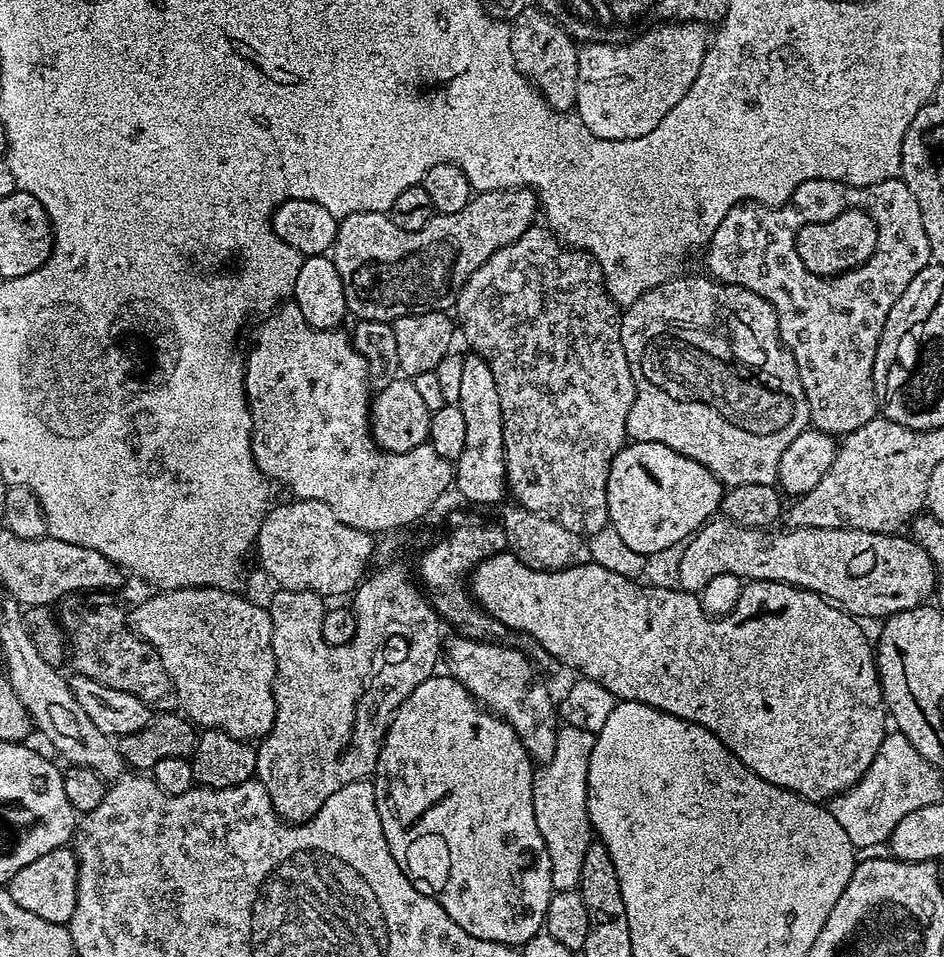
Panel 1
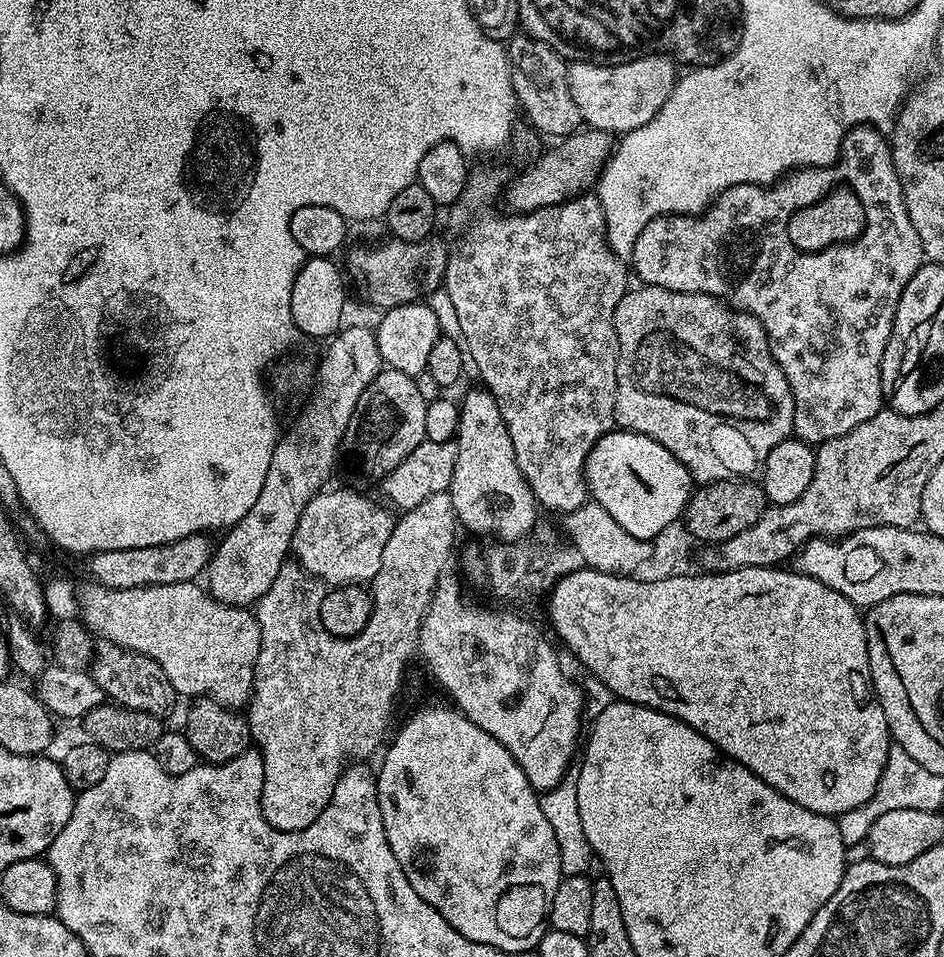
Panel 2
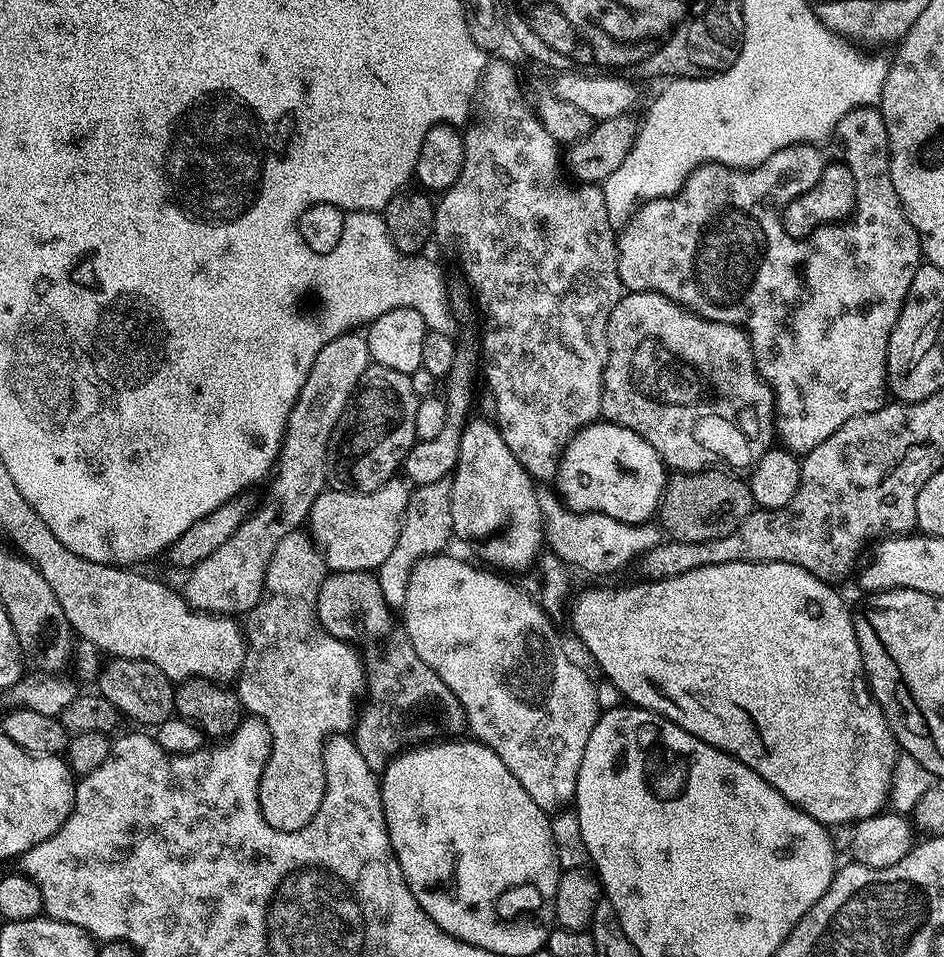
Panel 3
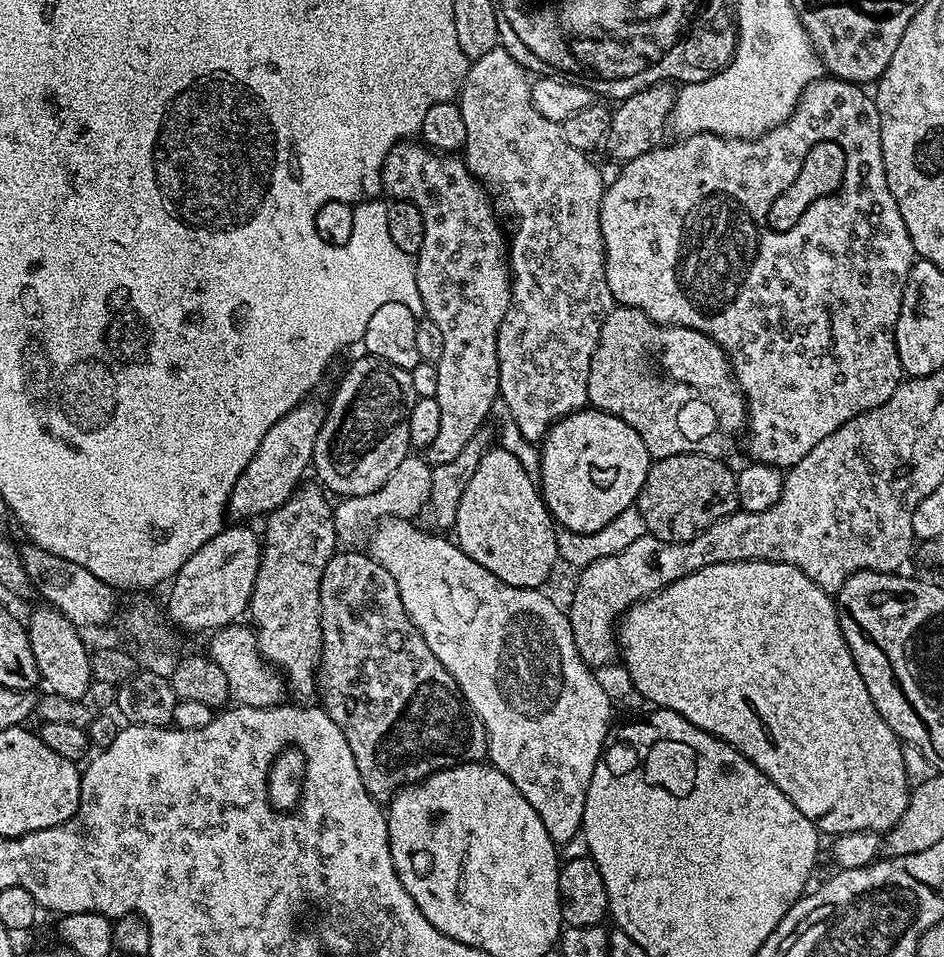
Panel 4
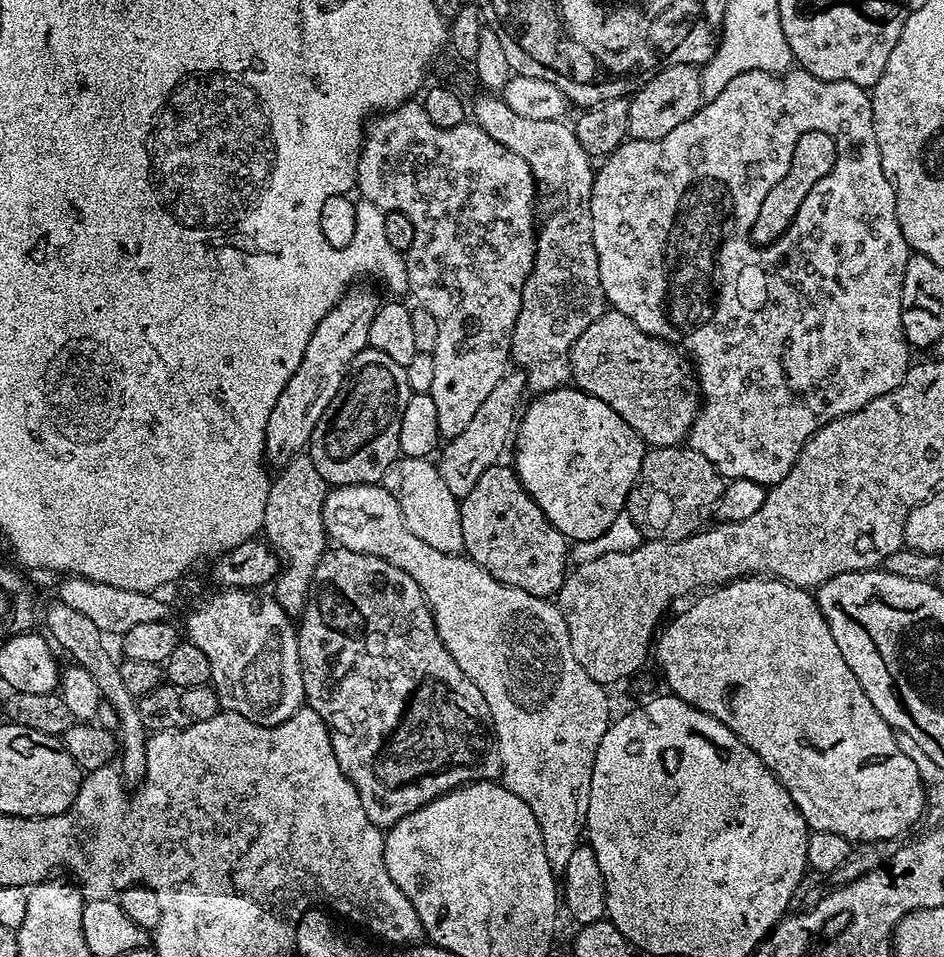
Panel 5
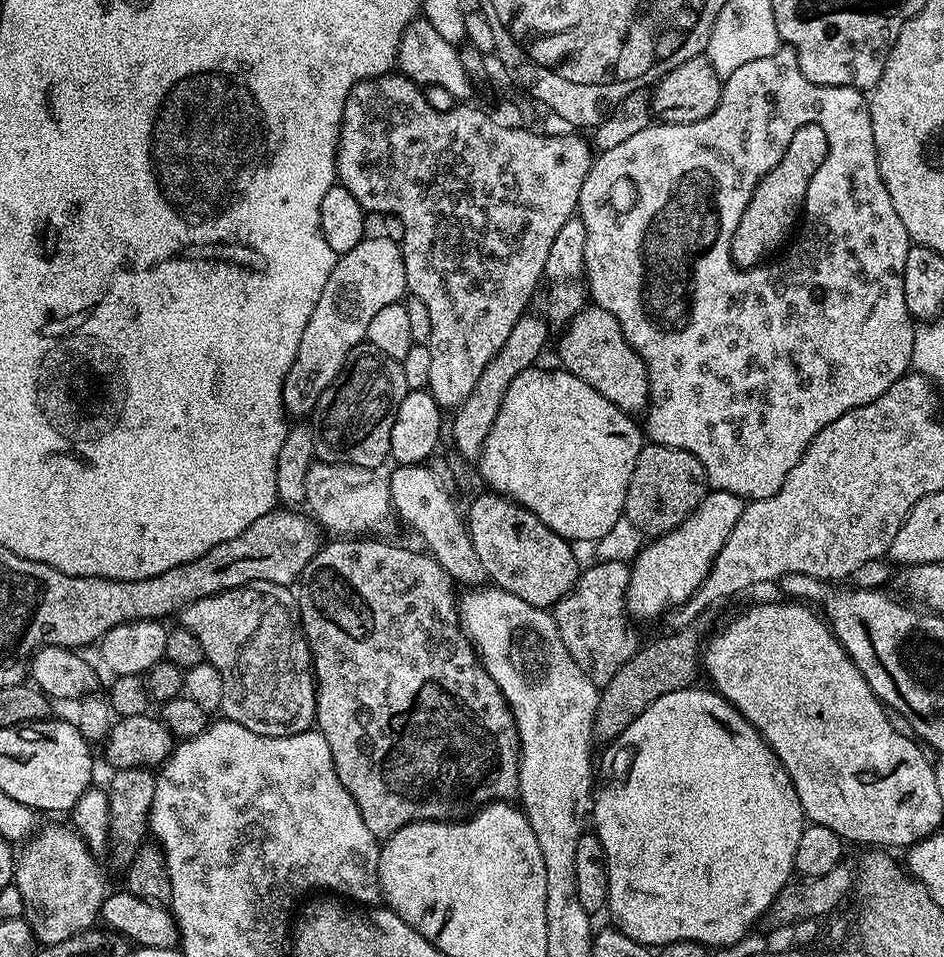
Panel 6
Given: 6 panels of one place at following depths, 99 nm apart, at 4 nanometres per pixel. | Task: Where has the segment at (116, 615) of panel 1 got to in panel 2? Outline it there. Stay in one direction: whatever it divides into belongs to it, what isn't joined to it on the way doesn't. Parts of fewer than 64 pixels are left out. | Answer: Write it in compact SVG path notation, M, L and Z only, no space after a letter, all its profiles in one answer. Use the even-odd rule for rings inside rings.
M100 640L95 645L95 655L92 657L90 671L98 682L105 697L111 703L121 708L138 710L151 716L163 717L178 701L178 694L174 686L170 686L170 678L162 674L162 666L154 662L154 658L146 658L137 652L126 650L108 640Z

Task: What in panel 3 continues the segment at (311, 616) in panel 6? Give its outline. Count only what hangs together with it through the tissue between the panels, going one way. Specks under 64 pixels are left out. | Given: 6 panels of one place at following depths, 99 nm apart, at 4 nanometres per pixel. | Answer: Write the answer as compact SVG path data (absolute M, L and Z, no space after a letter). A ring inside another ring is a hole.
M333 572L327 573L328 577L320 584L320 589L314 592L316 606L314 609L315 619L321 628L324 628L335 640L342 640L345 644L359 646L368 644L371 640L380 640L392 628L392 612L384 601L385 589L375 580L372 572ZM407 642L396 644L385 656L380 656L377 660L372 660L366 664L366 696L368 692L368 705L359 709L354 720L354 739L358 746L358 754L366 758L366 766L374 773L383 773L389 762L397 756L415 749L421 742L428 742L435 732L464 732L466 721L464 718L464 708L458 702L456 695L418 658L418 654L413 650L412 645Z

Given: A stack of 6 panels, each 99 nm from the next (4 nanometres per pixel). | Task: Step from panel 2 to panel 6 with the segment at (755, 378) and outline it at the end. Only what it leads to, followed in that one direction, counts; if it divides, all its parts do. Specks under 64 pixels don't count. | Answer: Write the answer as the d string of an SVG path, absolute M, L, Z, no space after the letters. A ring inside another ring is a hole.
M585 306L571 321L560 336L560 360L563 371L582 378L602 398L614 402L629 414L643 413L648 407L648 371L642 358L626 342L618 318L610 310Z

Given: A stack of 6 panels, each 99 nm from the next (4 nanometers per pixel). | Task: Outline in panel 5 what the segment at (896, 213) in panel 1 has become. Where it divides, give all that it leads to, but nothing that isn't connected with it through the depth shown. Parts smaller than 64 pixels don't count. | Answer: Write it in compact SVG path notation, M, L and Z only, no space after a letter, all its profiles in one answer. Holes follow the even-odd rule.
M799 66L783 75L762 70L740 72L738 78L726 82L717 96L711 97L697 110L694 118L686 118L686 122L682 122L682 126L674 126L670 134L660 140L629 138L601 164L604 165L601 168L599 165L592 177L590 218L592 241L598 254L598 278L602 282L605 301L611 311L626 314L626 318L630 318L638 330L673 346L688 347L690 351L696 352L694 380L702 403L686 440L695 452L714 462L721 476L728 480L749 480L765 486L782 482L782 478L790 474L794 462L800 457L802 446L806 446L808 439L819 428L874 402L874 398L882 398L882 394L890 394L890 390L894 390L904 380L910 367L910 345L904 337L902 326L902 282L910 249L902 234L902 226L898 226L896 195L882 170L882 154L878 150L878 138L874 130L872 97L865 89L845 80L814 78L814 74ZM810 126L820 126L820 130L836 139L834 166L830 174L822 178L822 182L814 182L814 190L806 194L806 202L802 202L792 225L774 243L757 246L751 238L754 218L758 218L758 210L766 194L770 194L770 190L774 190L782 178L786 178L794 158L794 146L798 146L798 138L809 132Z

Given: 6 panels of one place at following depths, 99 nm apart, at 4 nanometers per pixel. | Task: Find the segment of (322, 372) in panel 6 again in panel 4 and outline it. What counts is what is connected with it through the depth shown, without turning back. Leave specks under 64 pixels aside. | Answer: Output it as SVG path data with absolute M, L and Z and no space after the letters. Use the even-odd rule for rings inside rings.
M305 398L298 406L294 406L282 419L258 442L258 450L254 450L254 458L246 462L246 470L238 474L238 482L234 482L232 493L226 505L226 512L233 521L248 522L251 516L267 517L286 503L293 492L301 487L304 471L312 468L314 442L318 442L318 430L324 421L325 401Z

